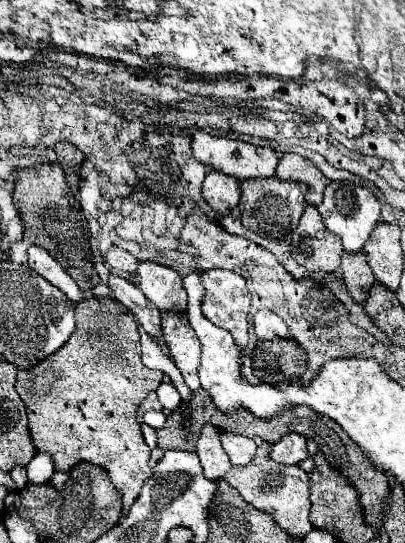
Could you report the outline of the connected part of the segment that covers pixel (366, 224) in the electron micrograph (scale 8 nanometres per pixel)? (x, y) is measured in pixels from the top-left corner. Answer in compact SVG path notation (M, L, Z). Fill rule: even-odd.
M350 180L330 182L324 190L324 200L318 206L318 212L324 218L326 228L342 238L344 250L348 250L348 252L362 250L370 232L380 222L380 202L374 196L374 192L370 188L366 188L364 184L350 182Z

